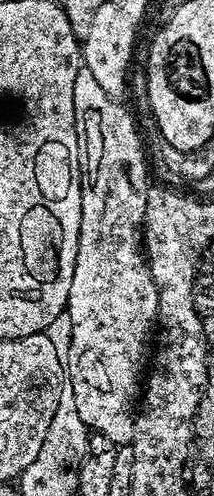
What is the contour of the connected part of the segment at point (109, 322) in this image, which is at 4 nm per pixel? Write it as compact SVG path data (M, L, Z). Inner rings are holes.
M83 69L75 77L73 100L79 135L83 140L83 170L79 245L67 308L71 317L67 381L75 397L75 409L79 409L79 417L90 432L107 437L118 445L129 445L133 441L135 404L143 387L143 372L147 367L145 350L148 347L150 350L151 332L157 317L157 286L143 250L143 224L147 193L151 186L149 167L145 164L146 144L134 112L128 106L125 108L124 102L105 93L89 71Z

